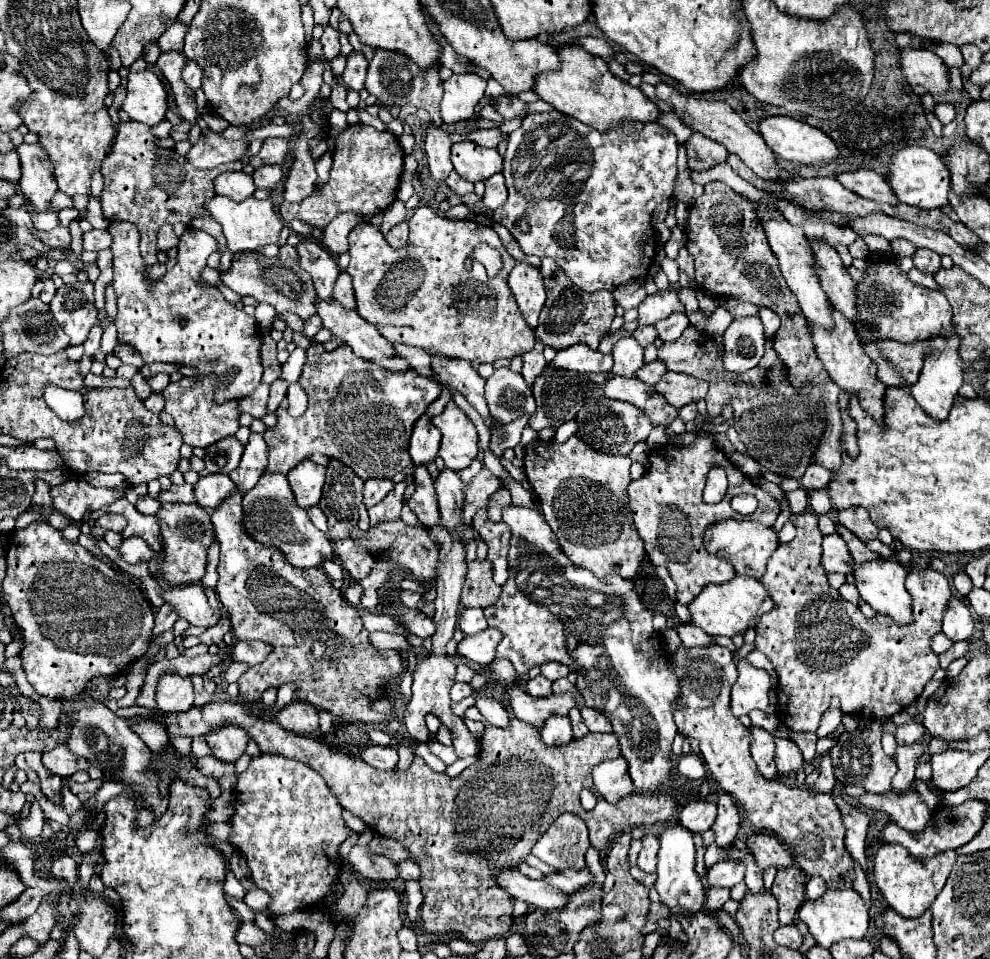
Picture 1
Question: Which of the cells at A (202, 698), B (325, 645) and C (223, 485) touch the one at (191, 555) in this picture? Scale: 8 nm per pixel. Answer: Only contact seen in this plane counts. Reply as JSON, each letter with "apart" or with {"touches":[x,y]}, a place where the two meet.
{"A":"apart","B":{"touches":[213,526]},"C":{"touches":[202,506]}}

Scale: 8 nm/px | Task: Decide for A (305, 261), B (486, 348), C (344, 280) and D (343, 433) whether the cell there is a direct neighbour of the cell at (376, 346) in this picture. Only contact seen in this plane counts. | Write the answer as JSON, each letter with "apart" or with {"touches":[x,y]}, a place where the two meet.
{"A":{"touches":[324,300]},"B":{"touches":[366,320]},"C":{"touches":[342,306]},"D":{"touches":[373,362]}}

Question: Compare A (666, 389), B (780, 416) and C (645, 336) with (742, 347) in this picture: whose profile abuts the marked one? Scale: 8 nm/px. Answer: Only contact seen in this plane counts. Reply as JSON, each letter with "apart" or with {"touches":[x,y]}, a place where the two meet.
{"A":"apart","B":{"touches":[745,371]},"C":"apart"}

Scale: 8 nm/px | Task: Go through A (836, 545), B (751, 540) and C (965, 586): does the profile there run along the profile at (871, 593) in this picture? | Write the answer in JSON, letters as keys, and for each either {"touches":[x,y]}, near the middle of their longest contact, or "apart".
{"A":{"touches":[849,566]},"B":"apart","C":"apart"}

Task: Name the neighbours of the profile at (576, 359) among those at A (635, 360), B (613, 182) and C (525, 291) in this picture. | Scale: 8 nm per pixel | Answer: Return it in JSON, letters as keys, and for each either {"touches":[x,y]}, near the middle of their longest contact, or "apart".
{"A":{"touches":[612,362]},"B":"apart","C":"apart"}

